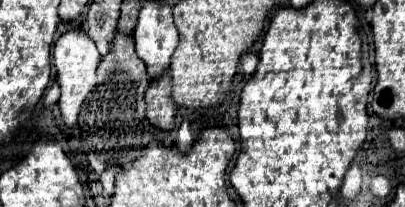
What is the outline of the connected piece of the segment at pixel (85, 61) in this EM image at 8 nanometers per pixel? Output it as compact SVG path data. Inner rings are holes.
M72 25L72 29L66 31L56 41L52 65L56 67L56 81L62 89L58 107L60 107L60 115L62 115L62 121L64 121L66 127L76 127L76 119L78 119L78 113L82 109L82 103L96 85L96 67L98 67L98 63L100 63L100 53L82 29Z

